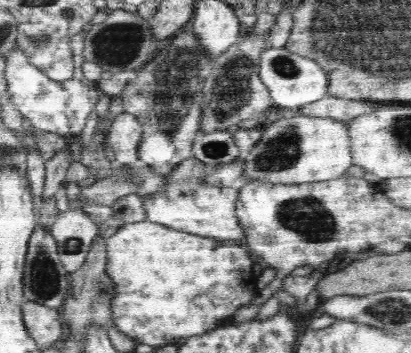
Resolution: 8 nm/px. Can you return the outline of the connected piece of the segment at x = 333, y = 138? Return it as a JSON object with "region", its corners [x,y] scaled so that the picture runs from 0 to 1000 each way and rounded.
{"region":[[[684,326],[674,346],[637,363],[637,388],[606,436],[589,442],[596,501],[574,518],[586,533],[601,513],[664,521],[742,521],[825,504],[859,470],[849,371],[835,343],[810,334]]]}

